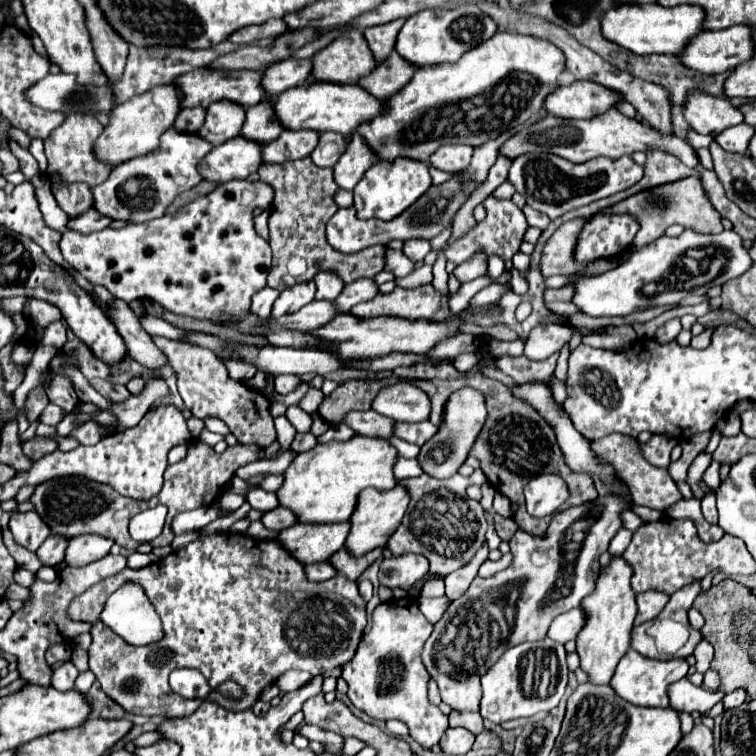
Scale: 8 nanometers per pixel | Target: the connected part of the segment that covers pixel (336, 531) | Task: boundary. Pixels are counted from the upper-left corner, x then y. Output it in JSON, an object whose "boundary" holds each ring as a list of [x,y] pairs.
{"boundary":[[[295,523],[279,533],[279,543],[283,549],[301,559],[303,565],[321,563],[339,551],[349,533],[349,523],[331,523],[331,525],[303,525]]]}

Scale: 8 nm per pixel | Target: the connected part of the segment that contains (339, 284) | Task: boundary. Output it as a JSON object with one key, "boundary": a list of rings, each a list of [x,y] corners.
{"boundary":[[[319,271],[315,275],[315,285],[317,285],[317,299],[337,299],[339,291],[343,289],[343,279],[335,271]]]}

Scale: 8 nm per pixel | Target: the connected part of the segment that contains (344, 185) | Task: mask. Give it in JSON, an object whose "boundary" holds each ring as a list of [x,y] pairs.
{"boundary":[[[355,135],[347,147],[347,151],[341,155],[337,165],[333,167],[335,183],[341,189],[353,189],[357,181],[363,177],[363,173],[375,163],[375,155],[367,151],[367,143]]]}

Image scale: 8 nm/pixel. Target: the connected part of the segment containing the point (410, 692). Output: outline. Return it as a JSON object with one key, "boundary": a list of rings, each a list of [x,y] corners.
{"boundary":[[[391,599],[379,603],[371,615],[371,631],[367,631],[351,661],[343,665],[341,677],[347,681],[347,697],[351,703],[375,719],[405,721],[409,733],[425,749],[439,743],[445,733],[447,715],[427,699],[429,673],[421,663],[421,649],[431,635],[433,625],[417,607],[417,599]]]}

